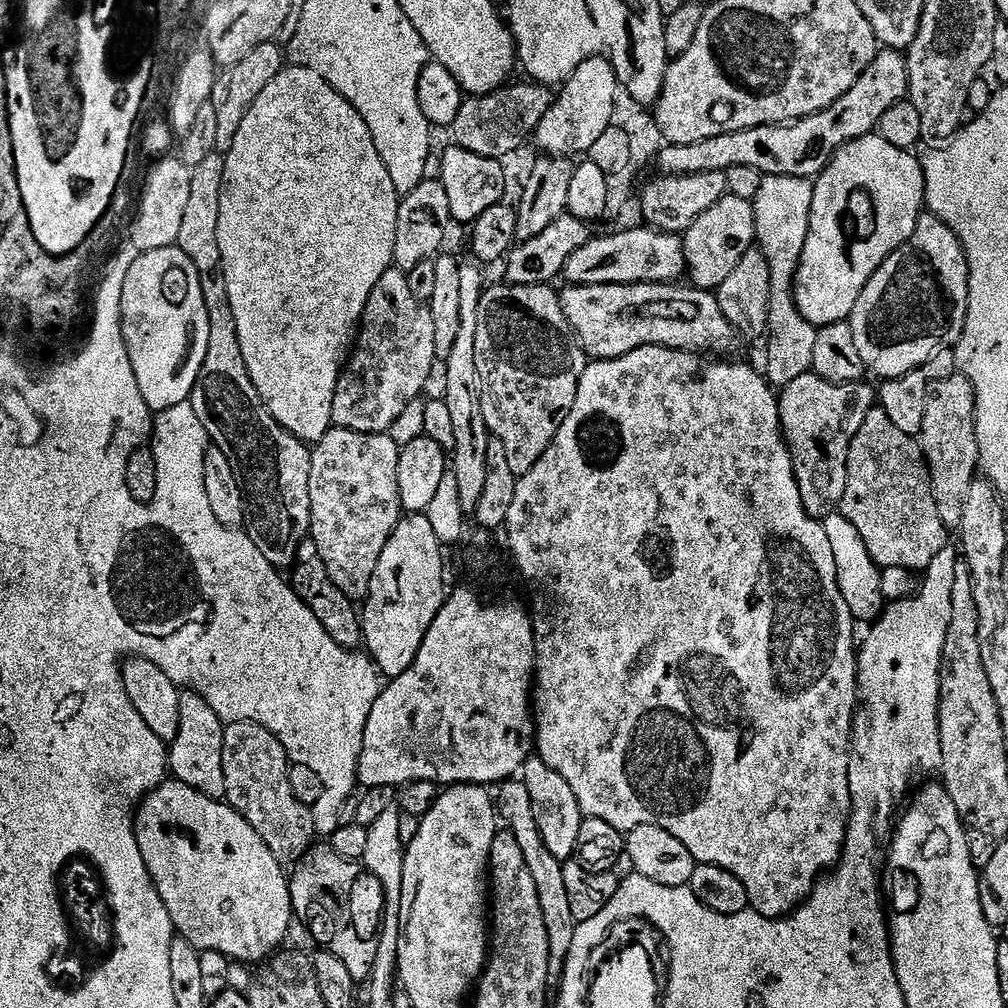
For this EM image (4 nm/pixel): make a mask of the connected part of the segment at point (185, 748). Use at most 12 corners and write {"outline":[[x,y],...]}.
{"outline":[[181,691],[175,779],[226,797],[225,727],[210,702]]}

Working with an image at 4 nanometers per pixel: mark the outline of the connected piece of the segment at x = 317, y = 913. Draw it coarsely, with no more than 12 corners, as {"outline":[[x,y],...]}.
{"outline":[[320,842],[290,872],[292,911],[353,981],[378,954],[384,887]]}

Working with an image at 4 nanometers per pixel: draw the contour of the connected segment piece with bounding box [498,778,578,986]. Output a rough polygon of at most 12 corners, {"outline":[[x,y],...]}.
{"outline":[[523,779],[499,785],[498,816],[530,866],[559,985],[577,921],[564,864],[542,842]]}

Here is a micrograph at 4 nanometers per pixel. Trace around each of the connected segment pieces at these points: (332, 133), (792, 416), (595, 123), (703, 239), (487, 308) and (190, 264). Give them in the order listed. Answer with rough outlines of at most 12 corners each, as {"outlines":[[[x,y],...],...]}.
{"outlines":[[[285,66],[218,206],[270,414],[315,446],[402,194],[370,126]],[[810,371],[779,389],[780,429],[806,510],[846,494],[850,442],[868,382]],[[594,55],[535,130],[540,152],[580,158],[613,127],[616,71]],[[731,194],[683,233],[686,272],[720,288],[756,244],[752,201]],[[552,284],[485,287],[482,418],[519,478],[590,357]],[[141,252],[126,350],[157,414],[191,401],[210,346],[194,262]]]}

